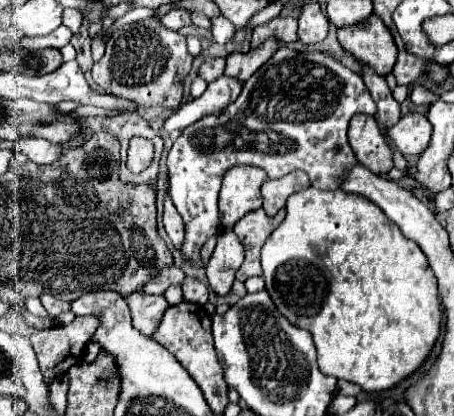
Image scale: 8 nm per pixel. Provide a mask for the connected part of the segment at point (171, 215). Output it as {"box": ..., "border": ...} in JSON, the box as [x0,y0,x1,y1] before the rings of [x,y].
{"box":[164,194,184,250],"border":[[[168,194],[164,200],[164,228],[166,228],[172,244],[180,250],[184,244],[184,224],[182,224],[182,216],[176,212]]]}

